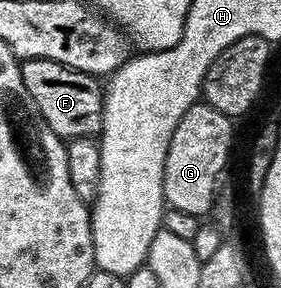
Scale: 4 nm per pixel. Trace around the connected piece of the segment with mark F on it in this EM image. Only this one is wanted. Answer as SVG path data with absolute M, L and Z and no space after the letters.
M51 59L22 60L20 66L27 95L31 95L39 115L43 115L47 127L51 127L57 137L96 138L100 134L105 95L102 82L98 78L83 71L75 71L63 63L55 63Z

